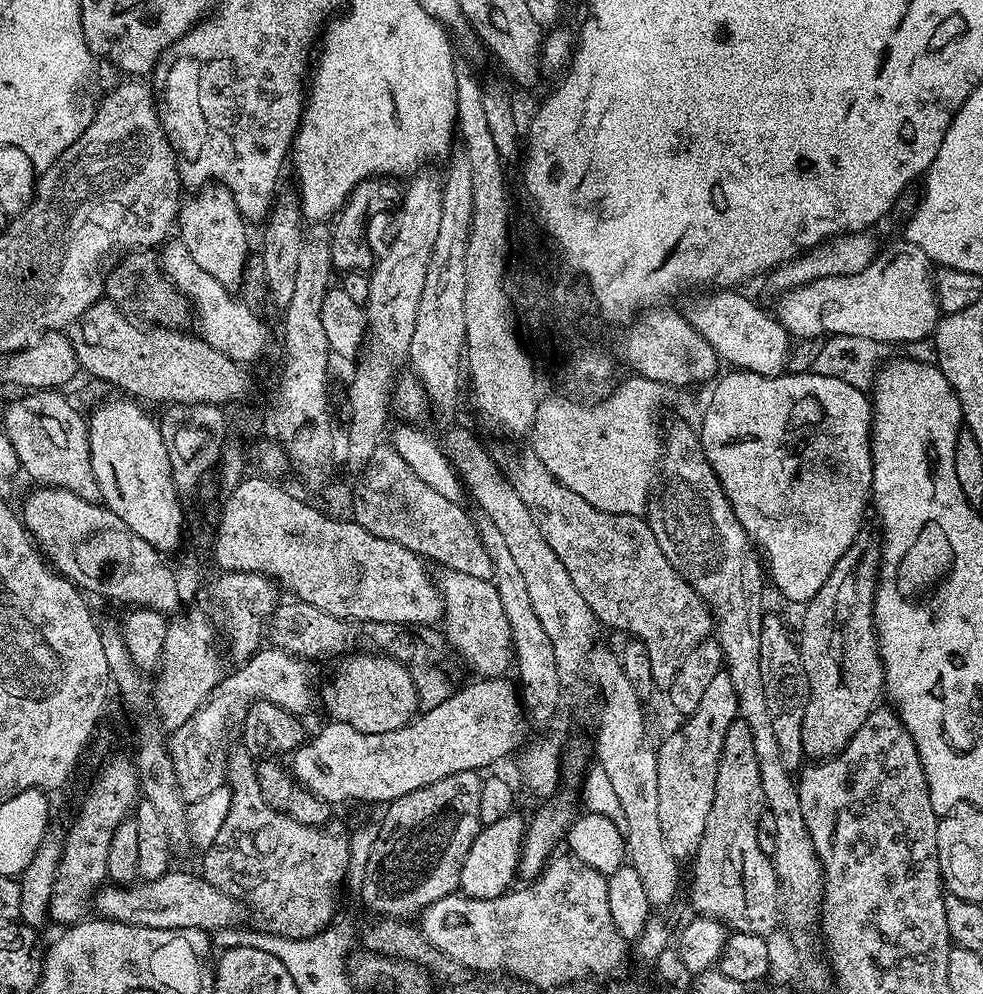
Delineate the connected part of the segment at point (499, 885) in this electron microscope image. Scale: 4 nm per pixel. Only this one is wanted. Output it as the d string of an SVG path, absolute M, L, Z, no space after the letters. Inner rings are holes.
M503 816L498 822L481 827L474 838L460 871L459 891L470 898L498 898L513 887L520 866L520 846L524 842L525 817ZM512 879L514 881L512 881Z

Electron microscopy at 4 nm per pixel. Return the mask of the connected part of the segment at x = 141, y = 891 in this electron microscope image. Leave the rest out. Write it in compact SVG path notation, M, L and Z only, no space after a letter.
M169 870L162 878L141 879L127 886L109 883L94 897L94 908L103 919L137 924L147 928L202 928L213 934L219 928L230 928L241 923L239 900L227 896L208 880L188 872Z

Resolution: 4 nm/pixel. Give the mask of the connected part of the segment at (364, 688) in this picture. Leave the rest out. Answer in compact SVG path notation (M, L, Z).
M353 651L339 661L340 669L333 674L332 681L324 688L324 708L332 715L329 717L337 724L349 724L354 726L354 730L362 730L362 734L386 734L390 730L405 728L417 715L416 707L420 700L422 704L422 696L416 693L417 677L408 673L407 663L383 654L360 651Z

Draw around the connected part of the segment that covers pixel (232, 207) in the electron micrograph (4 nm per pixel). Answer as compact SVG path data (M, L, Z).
M213 182L195 189L189 196L192 197L189 200L187 197L180 205L178 239L186 246L190 258L194 258L194 262L198 262L206 274L211 274L230 290L239 289L244 283L244 268L250 255L249 225L234 202L234 194L230 194L224 184Z

